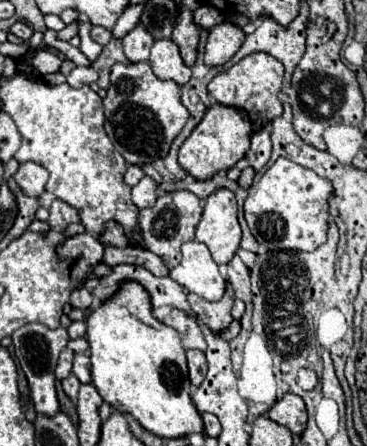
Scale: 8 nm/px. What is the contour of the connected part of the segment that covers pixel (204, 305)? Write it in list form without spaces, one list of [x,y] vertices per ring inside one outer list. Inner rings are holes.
[[[226,284],[226,292],[218,302],[208,302],[196,294],[188,294],[188,302],[190,302],[192,310],[198,314],[198,318],[202,318],[204,324],[212,332],[220,332],[230,326],[230,322],[232,322],[230,308],[234,302],[234,292],[232,292],[230,284]]]

